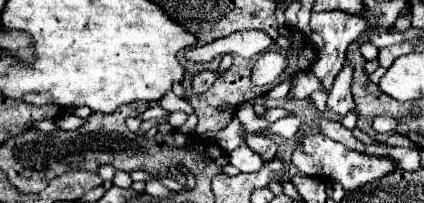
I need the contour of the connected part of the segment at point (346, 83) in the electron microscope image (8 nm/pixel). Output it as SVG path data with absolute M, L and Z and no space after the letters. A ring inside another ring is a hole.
M344 64L342 70L338 72L338 76L334 78L334 86L330 90L330 96L328 96L328 108L336 114L346 114L354 108L354 98L352 98L352 72L354 68L350 64Z

